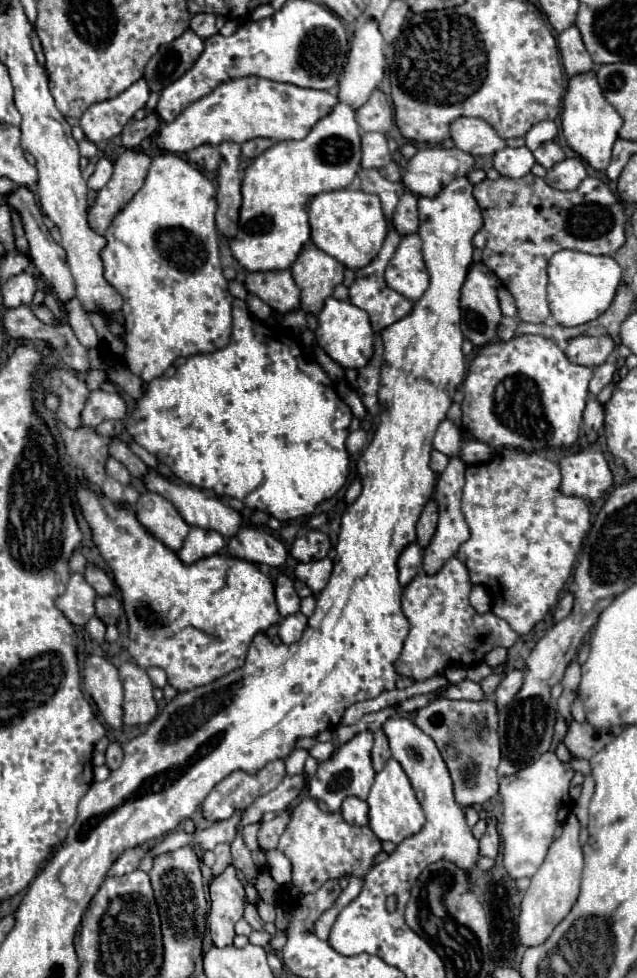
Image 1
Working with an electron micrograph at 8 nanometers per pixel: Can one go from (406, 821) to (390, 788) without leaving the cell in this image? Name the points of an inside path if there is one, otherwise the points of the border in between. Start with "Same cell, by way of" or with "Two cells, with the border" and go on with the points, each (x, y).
Same cell, by way of (402, 820)

